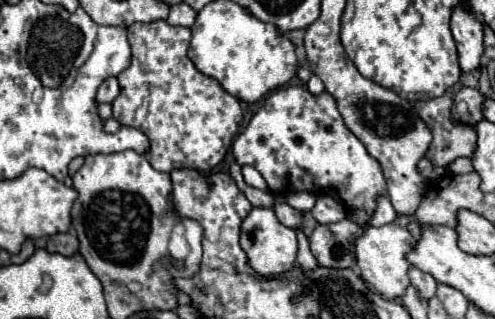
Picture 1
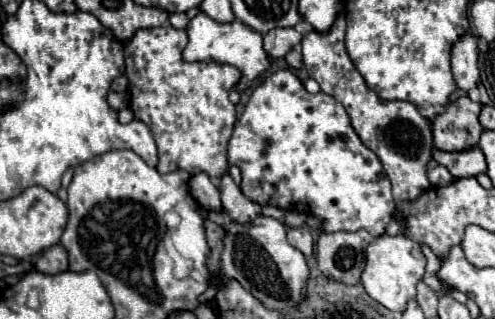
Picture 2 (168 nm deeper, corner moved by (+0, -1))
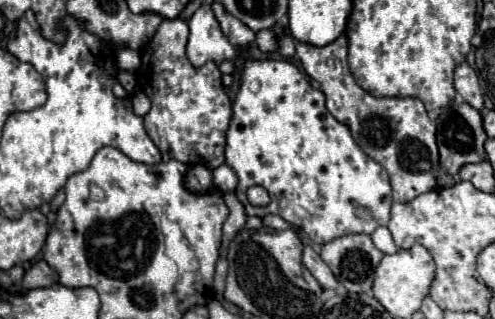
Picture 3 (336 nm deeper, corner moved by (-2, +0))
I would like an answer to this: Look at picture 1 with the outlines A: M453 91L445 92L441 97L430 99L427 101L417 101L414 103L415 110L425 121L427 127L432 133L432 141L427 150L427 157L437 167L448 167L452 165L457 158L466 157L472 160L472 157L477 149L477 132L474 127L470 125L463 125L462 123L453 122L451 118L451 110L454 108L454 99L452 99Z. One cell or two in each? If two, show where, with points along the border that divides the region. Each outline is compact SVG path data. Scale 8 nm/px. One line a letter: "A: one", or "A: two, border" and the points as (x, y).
A: one

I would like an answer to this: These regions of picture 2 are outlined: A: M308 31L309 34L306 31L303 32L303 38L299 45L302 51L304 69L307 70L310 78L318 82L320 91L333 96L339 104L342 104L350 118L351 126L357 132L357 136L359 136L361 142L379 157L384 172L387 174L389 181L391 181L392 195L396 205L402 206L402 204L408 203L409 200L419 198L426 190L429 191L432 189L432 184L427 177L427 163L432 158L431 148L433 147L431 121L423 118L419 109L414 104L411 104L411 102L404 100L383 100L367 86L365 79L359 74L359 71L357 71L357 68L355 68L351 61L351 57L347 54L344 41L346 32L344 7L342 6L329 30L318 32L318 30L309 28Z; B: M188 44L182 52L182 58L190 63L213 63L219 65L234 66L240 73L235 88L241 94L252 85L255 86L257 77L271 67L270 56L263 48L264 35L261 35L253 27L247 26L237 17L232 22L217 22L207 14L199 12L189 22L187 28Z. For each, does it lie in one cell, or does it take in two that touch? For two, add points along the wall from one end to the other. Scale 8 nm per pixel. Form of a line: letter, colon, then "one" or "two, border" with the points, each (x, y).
A: one
B: one

